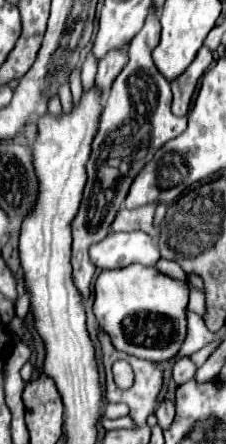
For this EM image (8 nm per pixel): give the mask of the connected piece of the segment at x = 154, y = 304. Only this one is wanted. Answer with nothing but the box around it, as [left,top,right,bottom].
[93,265,189,363]

